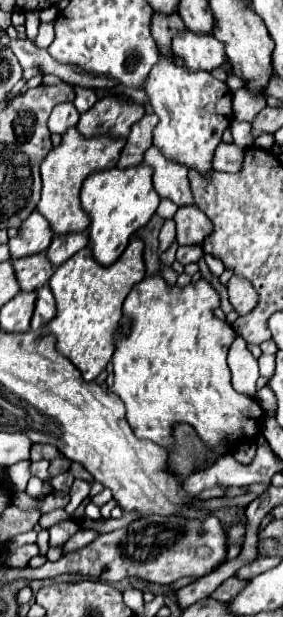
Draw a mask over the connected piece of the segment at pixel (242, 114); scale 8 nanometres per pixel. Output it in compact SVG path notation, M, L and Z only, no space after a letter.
M246 88L236 90L232 100L234 100L234 118L246 120L246 122L252 122L254 114L266 106L264 96L254 96Z

